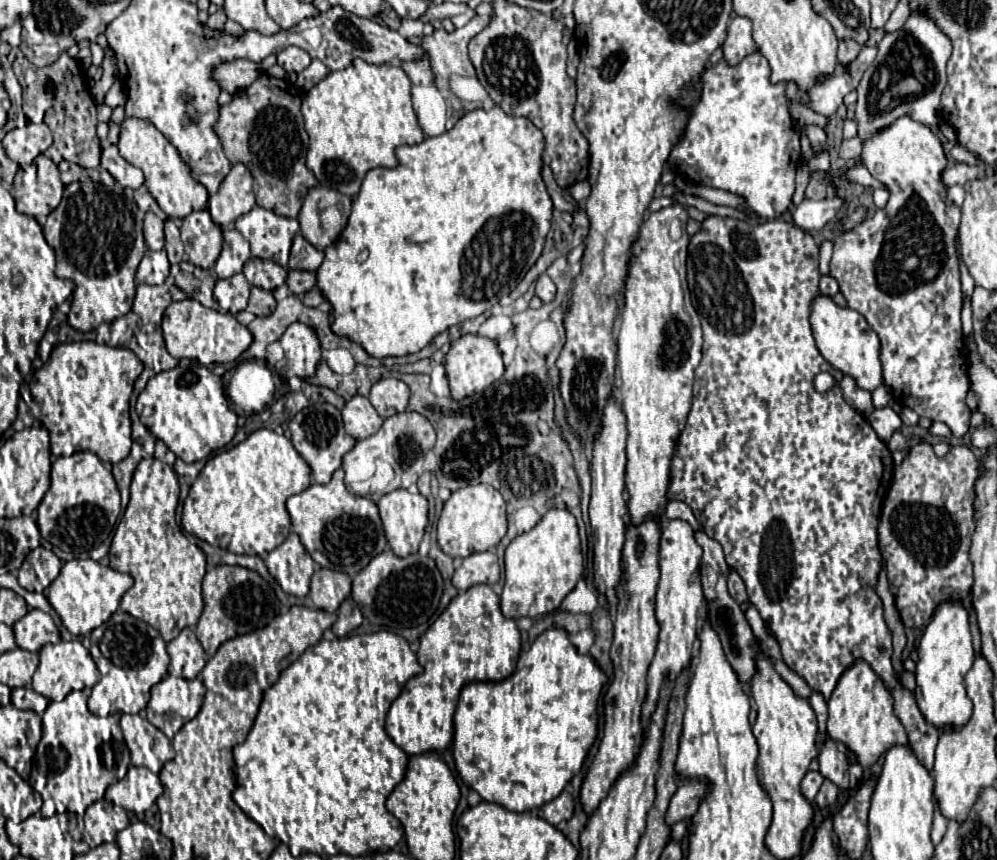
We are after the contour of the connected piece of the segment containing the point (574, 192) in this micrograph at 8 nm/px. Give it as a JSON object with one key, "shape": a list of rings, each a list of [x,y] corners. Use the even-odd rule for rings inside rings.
{"shape":[[[577,182],[575,186],[571,186],[571,188],[567,188],[567,192],[575,198],[575,200],[579,200],[579,202],[583,202],[583,200],[587,200],[589,198],[589,192],[591,192],[591,186],[587,184],[587,182]]]}

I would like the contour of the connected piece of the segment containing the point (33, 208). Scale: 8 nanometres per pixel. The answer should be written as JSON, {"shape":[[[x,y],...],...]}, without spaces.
{"shape":[[[39,154],[35,164],[18,170],[13,189],[17,210],[29,214],[43,226],[63,194],[63,182],[59,180],[57,164],[53,164],[53,160],[45,154]]]}

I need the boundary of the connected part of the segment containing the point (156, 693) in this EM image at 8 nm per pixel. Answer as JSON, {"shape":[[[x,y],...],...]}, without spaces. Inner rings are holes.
{"shape":[[[169,674],[165,680],[151,688],[150,699],[145,709],[146,718],[172,739],[173,732],[179,724],[195,718],[195,714],[201,710],[203,698],[205,686],[201,680],[185,680]],[[175,714],[179,714],[185,720],[177,718]]]}

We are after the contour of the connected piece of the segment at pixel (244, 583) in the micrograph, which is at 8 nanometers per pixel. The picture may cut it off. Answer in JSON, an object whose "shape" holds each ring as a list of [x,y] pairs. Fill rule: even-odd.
{"shape":[[[217,566],[207,572],[203,578],[203,600],[205,610],[195,628],[195,634],[207,656],[213,656],[223,642],[235,636],[265,628],[279,614],[281,606],[269,582],[265,582],[255,570],[247,570],[241,566]]]}

